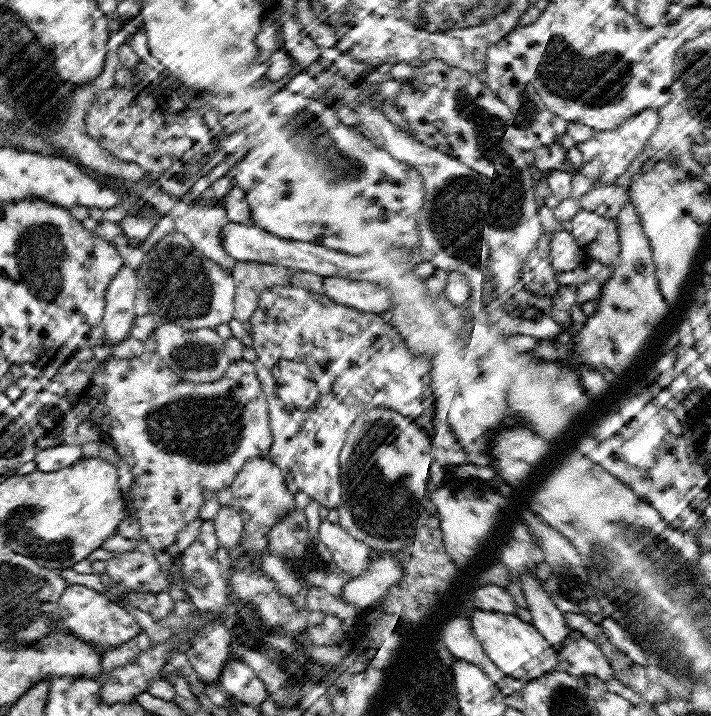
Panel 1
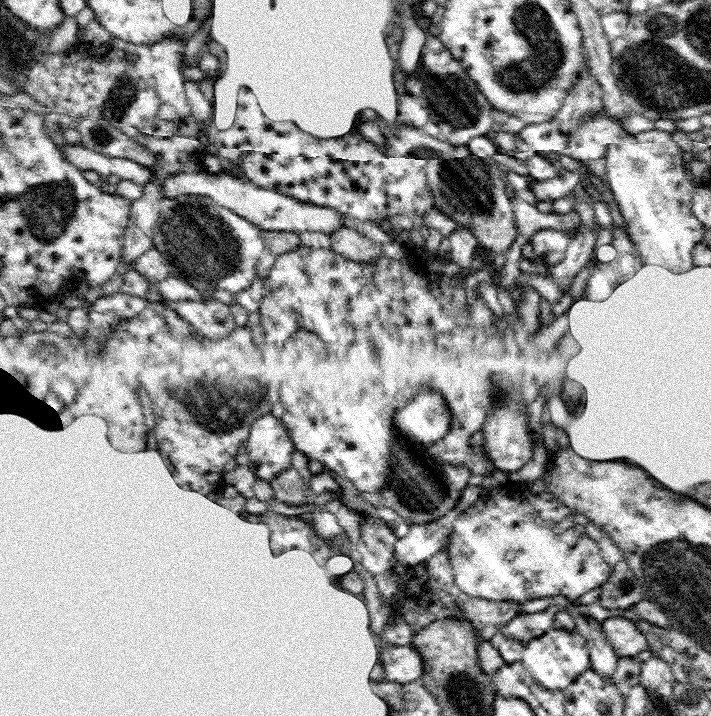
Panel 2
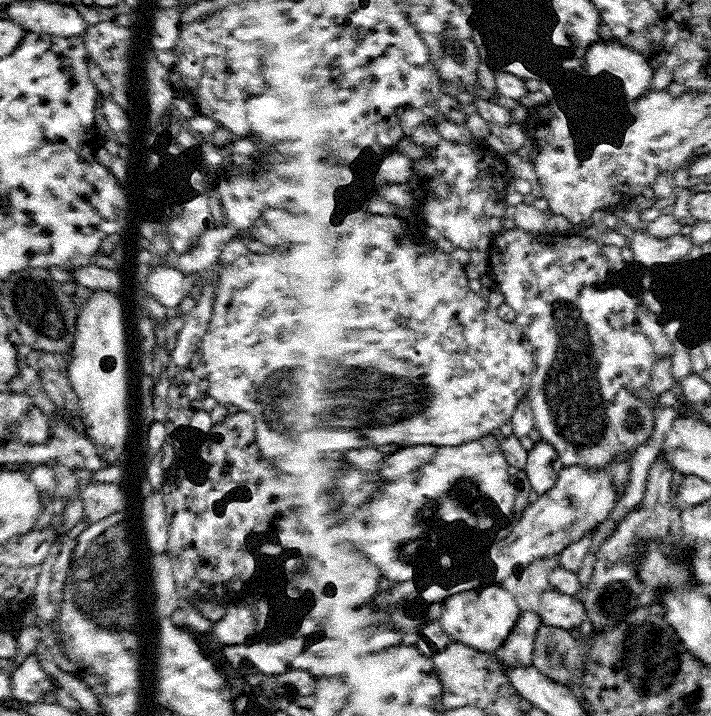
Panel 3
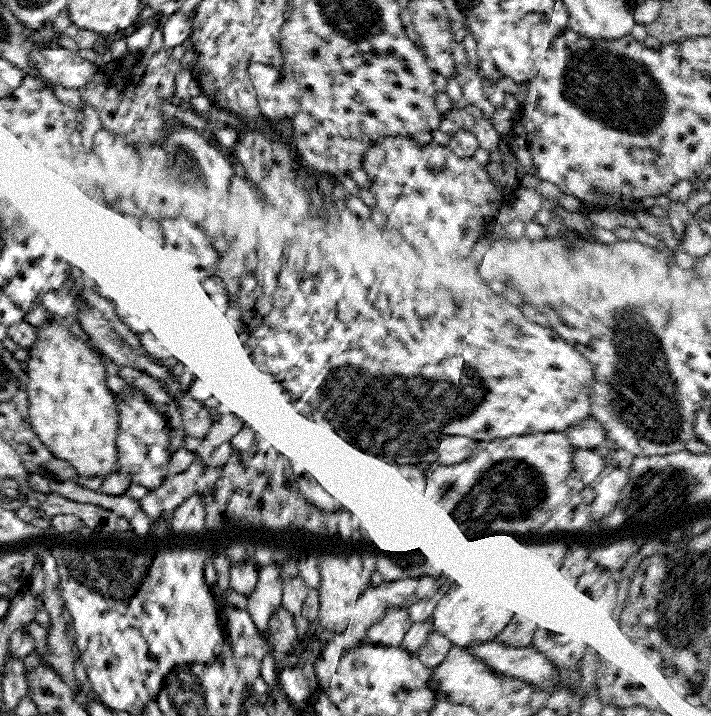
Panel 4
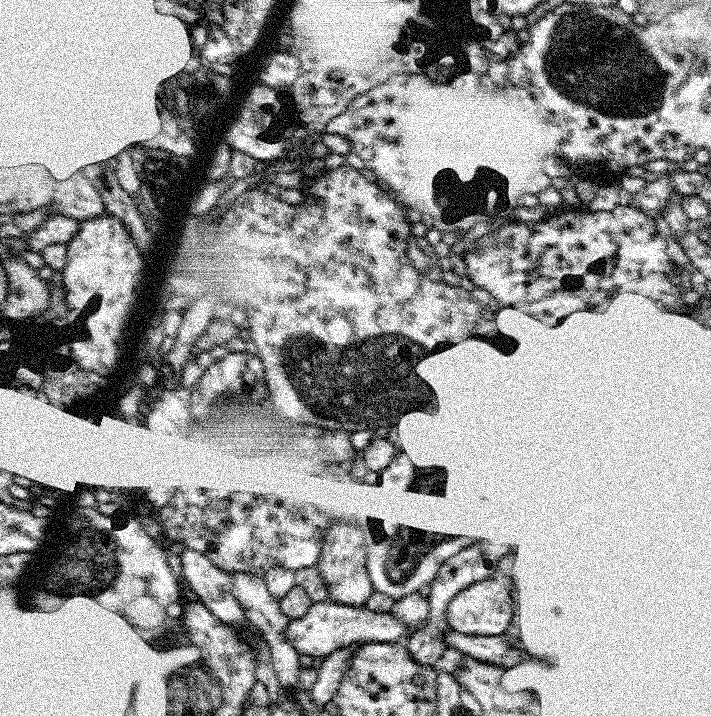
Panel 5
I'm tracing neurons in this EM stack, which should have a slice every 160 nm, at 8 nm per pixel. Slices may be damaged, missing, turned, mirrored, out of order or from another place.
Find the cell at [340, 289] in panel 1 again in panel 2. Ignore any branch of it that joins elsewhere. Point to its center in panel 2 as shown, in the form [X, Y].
[349, 243]

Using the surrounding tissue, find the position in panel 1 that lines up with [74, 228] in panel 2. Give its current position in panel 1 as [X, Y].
[64, 266]

